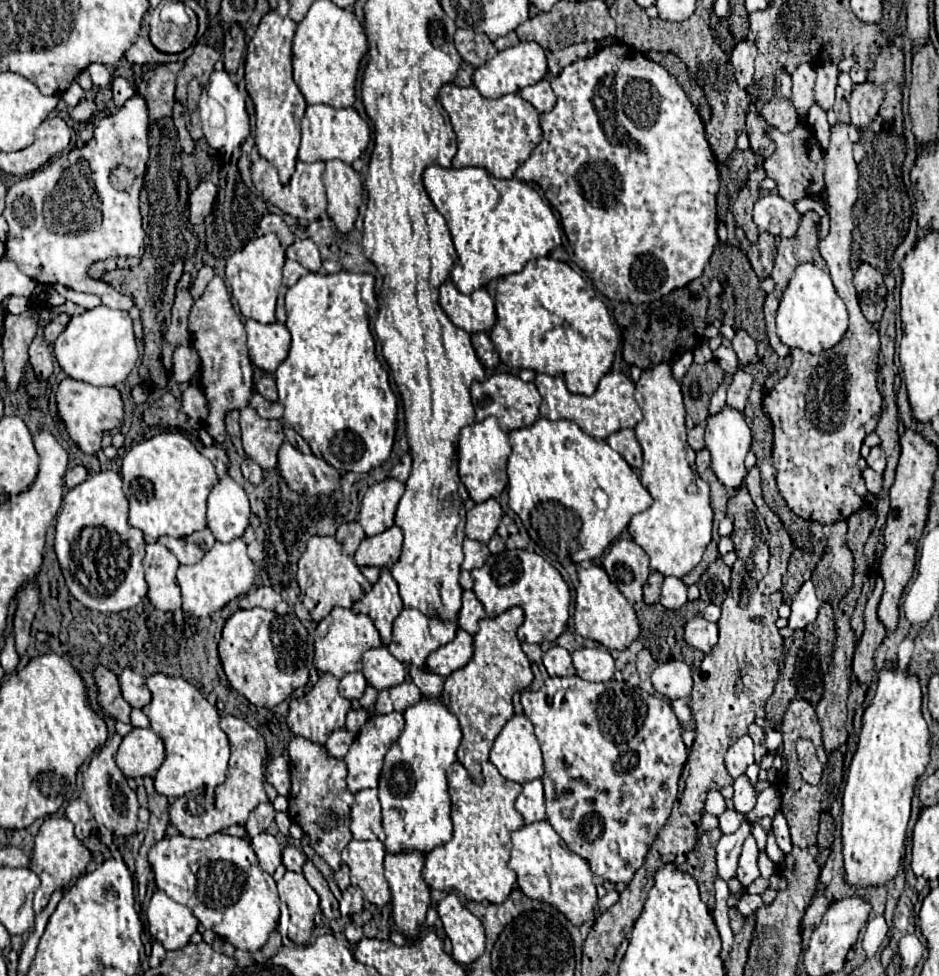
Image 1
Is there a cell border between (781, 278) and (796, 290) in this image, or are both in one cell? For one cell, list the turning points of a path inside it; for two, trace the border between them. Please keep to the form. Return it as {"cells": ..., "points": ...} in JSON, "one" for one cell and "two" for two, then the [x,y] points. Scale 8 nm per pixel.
{"cells":"two","points":[[792,350],[779,339],[776,332],[776,314],[781,297],[785,289],[787,289],[795,269],[801,263],[814,263],[817,267],[828,270]]}

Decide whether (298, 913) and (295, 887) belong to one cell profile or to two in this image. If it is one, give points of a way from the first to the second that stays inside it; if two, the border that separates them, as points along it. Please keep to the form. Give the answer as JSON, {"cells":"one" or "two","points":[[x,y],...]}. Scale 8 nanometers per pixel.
{"cells":"one","points":[[299,900]]}

